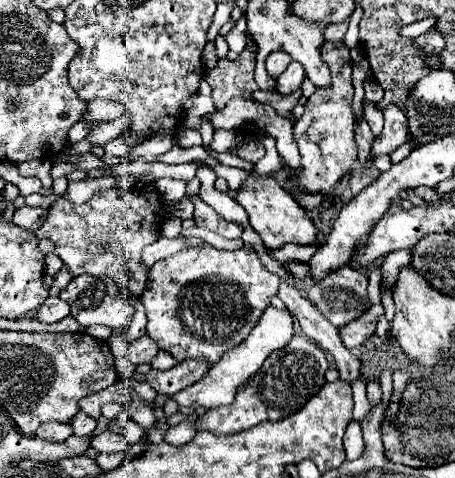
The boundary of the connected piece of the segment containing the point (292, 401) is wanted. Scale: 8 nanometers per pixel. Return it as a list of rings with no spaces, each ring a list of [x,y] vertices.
[[[295,334],[285,348],[275,350],[265,360],[261,370],[245,386],[241,386],[241,392],[237,392],[237,400],[233,404],[207,410],[199,418],[197,428],[213,434],[235,434],[235,432],[249,430],[255,424],[265,420],[277,422],[301,410],[307,404],[307,400],[321,390],[321,386],[325,384],[327,368],[329,368],[329,362],[325,358],[325,352],[317,344],[313,344],[309,338]]]

